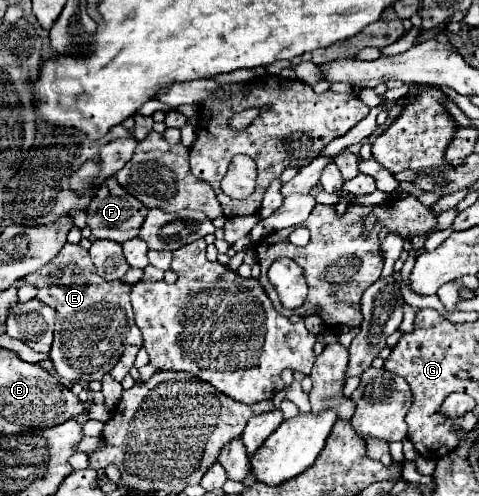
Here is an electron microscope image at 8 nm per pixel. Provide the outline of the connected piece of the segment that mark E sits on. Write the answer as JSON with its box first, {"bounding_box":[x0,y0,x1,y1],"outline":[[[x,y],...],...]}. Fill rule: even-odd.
{"bounding_box":[32,243,142,385],"outline":[[[66,243],[62,251],[40,269],[40,273],[44,279],[34,273],[32,283],[38,285],[36,299],[56,311],[50,359],[62,379],[80,385],[100,381],[118,363],[126,345],[142,345],[140,329],[132,317],[130,285],[98,277],[86,249]]]}

